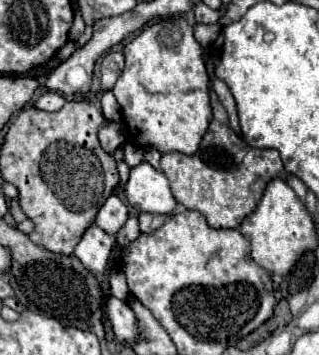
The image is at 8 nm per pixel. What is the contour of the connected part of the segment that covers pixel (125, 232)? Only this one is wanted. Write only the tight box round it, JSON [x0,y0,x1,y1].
[115,215,139,251]

